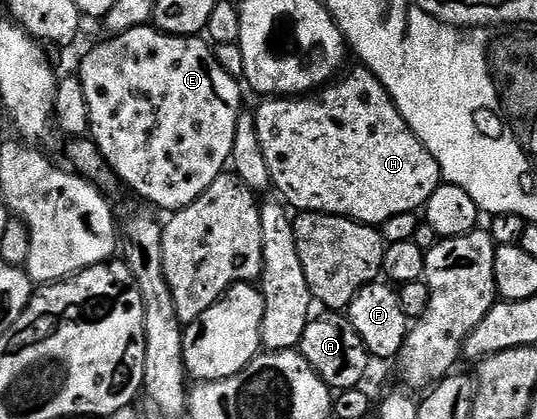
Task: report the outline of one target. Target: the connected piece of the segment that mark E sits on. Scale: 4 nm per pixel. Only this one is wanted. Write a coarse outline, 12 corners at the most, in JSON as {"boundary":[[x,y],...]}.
{"boundary":[[134,26],[77,77],[114,177],[166,212],[228,169],[240,79]]}

